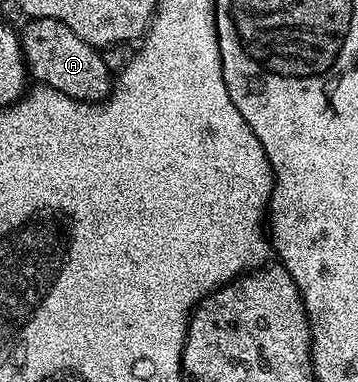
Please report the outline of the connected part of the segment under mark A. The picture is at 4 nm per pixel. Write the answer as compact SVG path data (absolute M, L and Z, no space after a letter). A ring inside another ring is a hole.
M32 17L21 29L23 60L27 62L27 71L32 78L36 77L39 85L61 91L74 101L104 101L113 88L113 73L107 69L102 52L95 46L85 43L65 23L57 19Z

